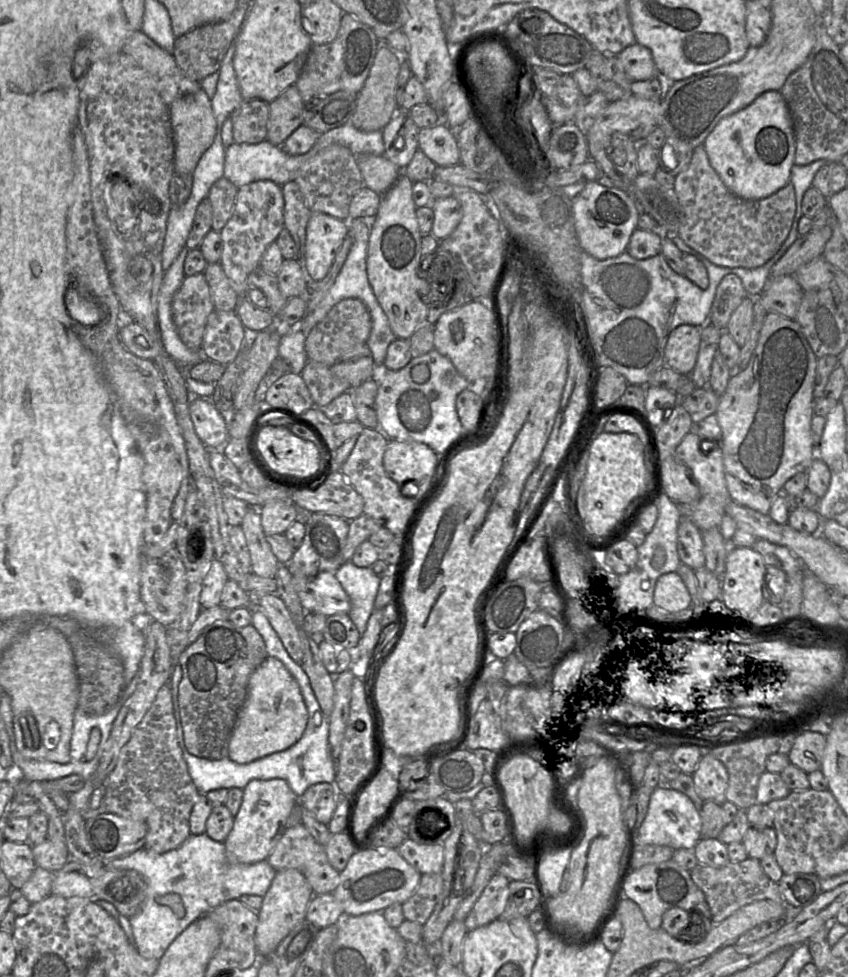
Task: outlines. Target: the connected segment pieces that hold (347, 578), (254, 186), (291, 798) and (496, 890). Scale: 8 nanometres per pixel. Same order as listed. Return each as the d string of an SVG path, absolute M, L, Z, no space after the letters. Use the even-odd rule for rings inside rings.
M351 561L342 564L334 575L350 599L348 616L362 635L374 609L380 578L371 567L358 567Z
M258 180L238 189L233 214L220 231L222 253L220 265L238 297L247 295L249 274L260 265L267 246L275 242L284 228L282 186L271 180Z
M283 779L251 780L243 789L242 803L234 825L223 842L232 863L255 864L267 860L286 830L287 819L298 798Z
M498 873L491 878L464 920L468 931L487 925L500 917L508 899L509 883L508 878Z

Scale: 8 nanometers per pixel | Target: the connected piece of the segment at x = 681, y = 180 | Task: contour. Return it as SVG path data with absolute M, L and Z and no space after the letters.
M703 145L693 149L689 165L675 176L674 191L681 207L679 236L689 247L722 267L757 268L768 262L789 235L796 211L795 190L791 182L776 193L758 200L743 199L733 194L711 167Z

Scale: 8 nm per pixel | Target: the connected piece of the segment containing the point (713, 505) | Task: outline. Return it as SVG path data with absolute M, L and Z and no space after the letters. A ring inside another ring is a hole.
M689 432L676 447L674 457L692 471L701 491L701 499L696 504L678 504L681 516L689 518L700 531L706 531L719 528L723 517L726 515L725 507L730 501L730 495L724 476L722 449L717 445L715 449L707 450L704 453L701 450L702 441L704 439Z

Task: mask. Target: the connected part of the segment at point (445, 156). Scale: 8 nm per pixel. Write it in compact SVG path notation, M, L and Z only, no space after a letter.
M444 122L419 130L418 149L437 166L460 164L456 130L452 130Z

